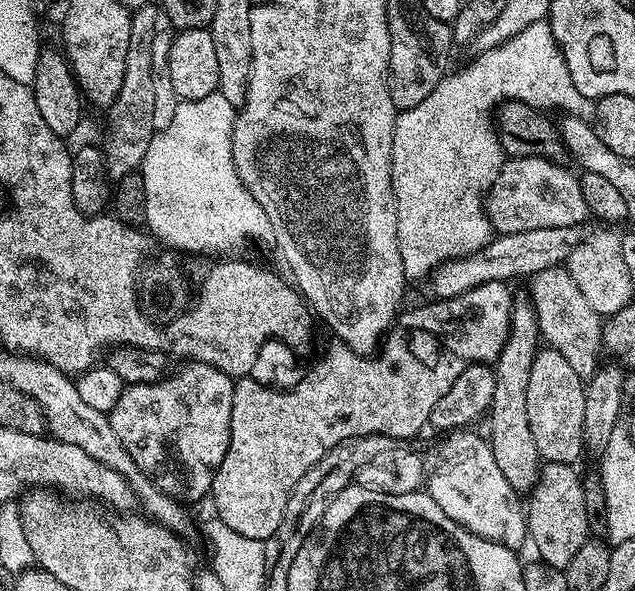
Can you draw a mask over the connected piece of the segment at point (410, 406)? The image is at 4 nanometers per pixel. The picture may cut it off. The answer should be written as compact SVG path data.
M485 282L485 286L477 286L452 300L435 300L424 308L404 311L382 341L381 351L372 356L359 356L346 344L331 342L327 353L308 370L307 380L292 392L278 392L278 387L257 384L250 378L236 379L228 452L209 493L210 499L215 499L217 516L246 538L268 540L281 523L293 486L333 446L358 436L385 436L395 442L407 442L414 432L426 429L433 406L445 398L449 386L457 382L457 374L471 364L491 364L501 354L511 329L513 292L507 288L510 287L504 282Z

